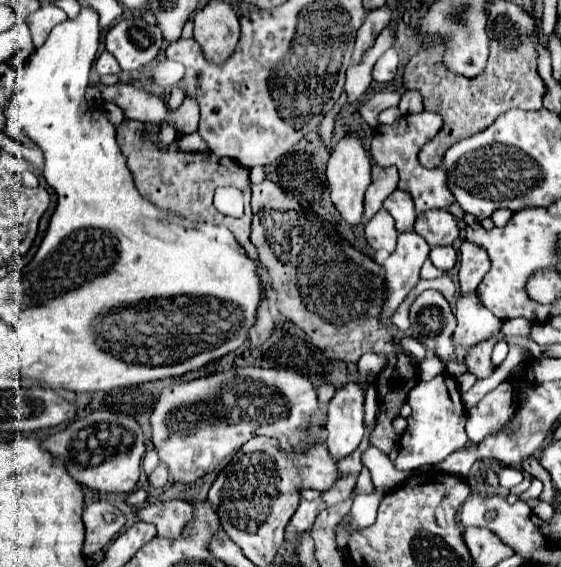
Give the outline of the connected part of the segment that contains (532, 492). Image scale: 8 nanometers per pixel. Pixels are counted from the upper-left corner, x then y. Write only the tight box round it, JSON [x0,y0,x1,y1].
[519,478,542,502]

